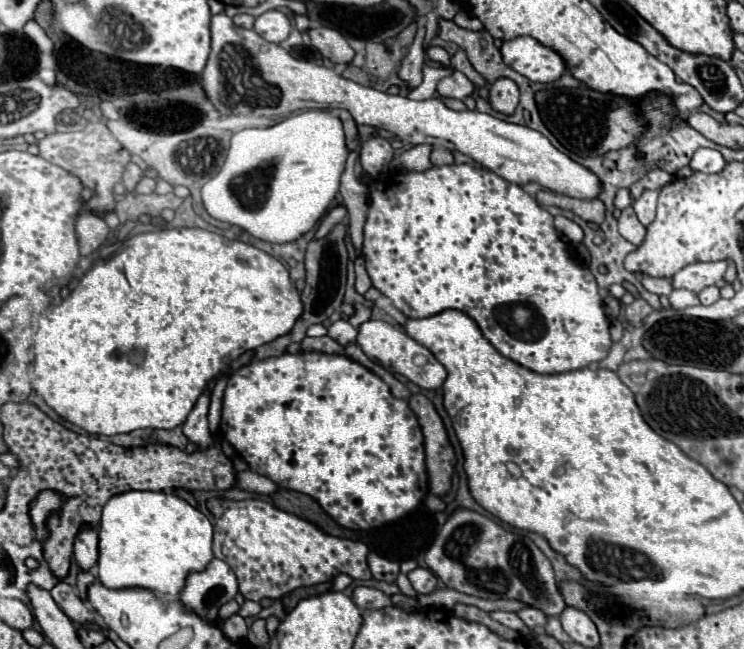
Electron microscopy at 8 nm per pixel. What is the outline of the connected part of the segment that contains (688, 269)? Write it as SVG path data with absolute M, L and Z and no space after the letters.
M720 261L720 263L692 263L682 267L682 271L678 271L672 277L672 285L674 289L690 289L700 293L704 287L716 285L716 287L724 287L724 273L726 273L728 263Z

